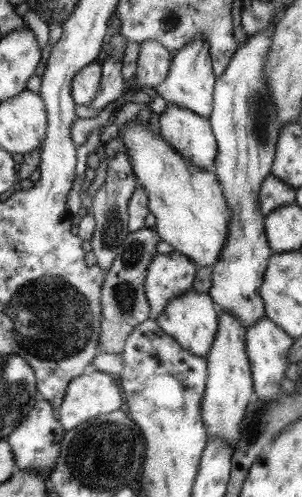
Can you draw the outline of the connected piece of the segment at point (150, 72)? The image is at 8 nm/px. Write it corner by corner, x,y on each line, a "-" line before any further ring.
154,40
139,43
136,69
132,77
136,80
137,90
143,87
155,89
168,74
172,53

